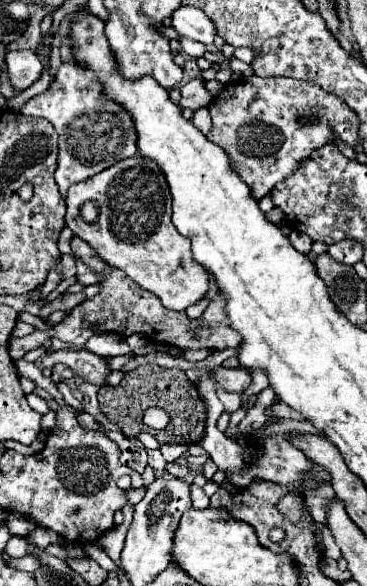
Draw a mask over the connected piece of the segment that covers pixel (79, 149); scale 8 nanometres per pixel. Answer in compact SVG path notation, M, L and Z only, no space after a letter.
M61 65L51 87L41 95L31 97L19 113L51 121L59 133L59 167L55 171L55 181L63 199L73 183L79 183L137 153L137 135L129 113L101 95L101 85L95 73L83 65Z

